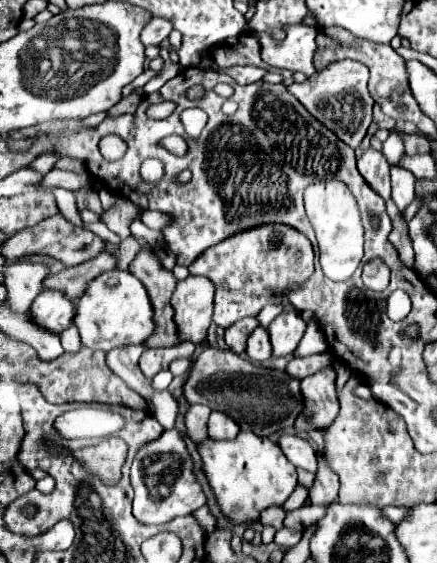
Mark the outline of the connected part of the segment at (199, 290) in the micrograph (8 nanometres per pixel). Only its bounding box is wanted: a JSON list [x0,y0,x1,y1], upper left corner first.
[171,277,213,345]

